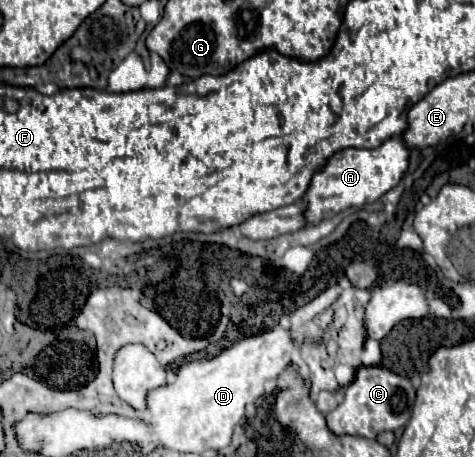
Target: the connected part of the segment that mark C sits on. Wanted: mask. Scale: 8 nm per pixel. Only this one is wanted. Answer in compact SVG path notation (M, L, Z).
M362 366L356 372L356 378L350 386L344 388L344 402L326 414L328 428L334 434L356 434L364 438L376 438L384 430L402 428L412 414L416 390L412 382L404 376L398 376L382 366Z

